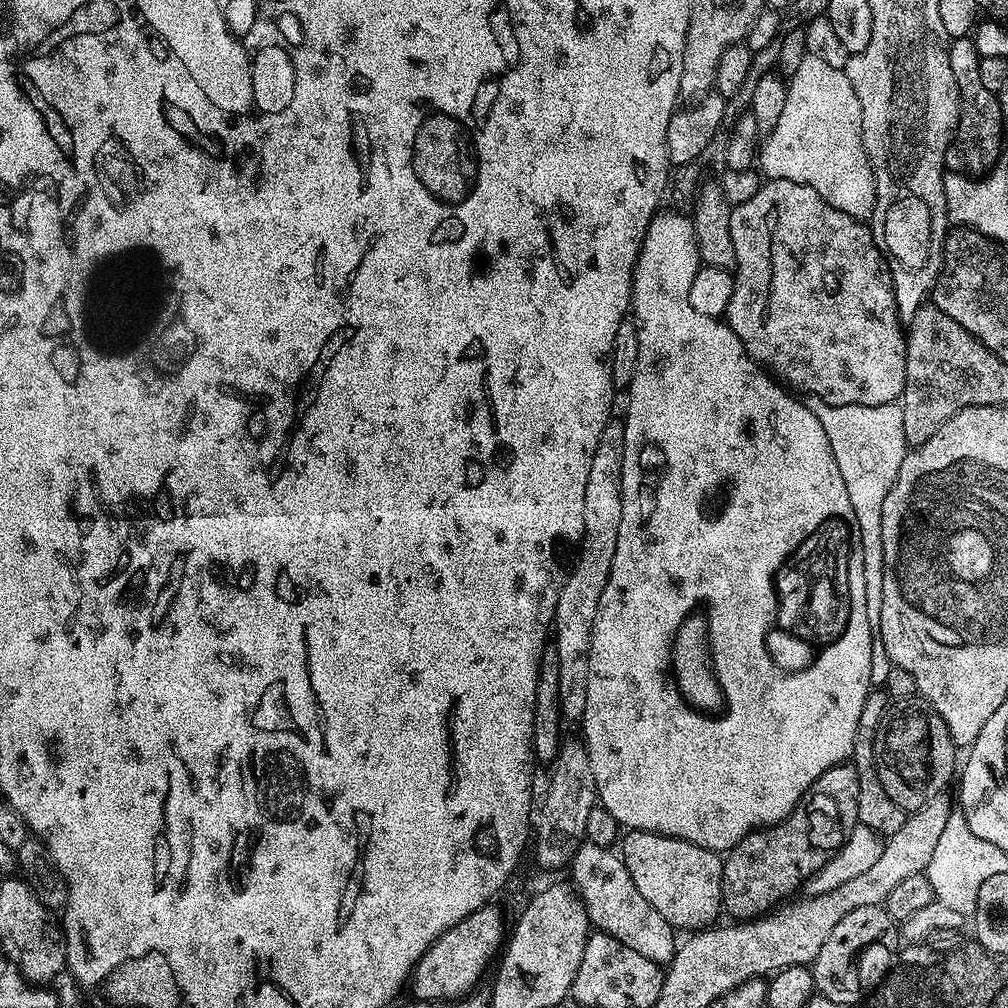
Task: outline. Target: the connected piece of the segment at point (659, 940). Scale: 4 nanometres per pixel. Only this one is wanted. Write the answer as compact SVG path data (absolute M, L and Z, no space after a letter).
M581 843L572 853L571 887L584 904L588 915L588 923L595 931L605 932L618 942L630 946L630 950L638 950L642 958L650 958L650 962L666 966L674 958L678 947L678 936L672 925L642 898L638 886L634 886L634 878L630 878L630 870L626 870L623 859L615 856L612 848L603 848L597 844Z

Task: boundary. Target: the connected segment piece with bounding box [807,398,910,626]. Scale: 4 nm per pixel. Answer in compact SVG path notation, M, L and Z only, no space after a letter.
M819 398L809 399L807 406L816 415L816 420L822 422L826 438L830 438L830 450L834 450L834 460L838 462L838 470L842 470L846 494L850 494L850 503L858 518L866 578L866 618L870 618L872 625L876 626L882 618L882 502L886 502L886 494L894 486L904 456L910 451L904 433L904 410L899 403L862 406L830 404Z

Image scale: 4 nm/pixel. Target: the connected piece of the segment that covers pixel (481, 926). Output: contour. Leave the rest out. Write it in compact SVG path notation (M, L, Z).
M495 903L484 904L478 910L474 910L466 918L457 920L454 926L450 926L430 947L422 954L422 958L416 961L416 967L410 972L411 995L418 1000L447 1000L455 1001L464 997L473 988L477 987L484 979L484 971L493 967L498 953L506 940L506 924L504 928L504 916L495 908Z

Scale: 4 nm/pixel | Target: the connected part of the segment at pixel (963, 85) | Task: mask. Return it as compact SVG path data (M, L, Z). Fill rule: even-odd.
M956 38L949 43L950 70L954 70L956 85L960 91L960 121L952 145L944 159L945 165L952 172L965 174L984 174L1001 159L1000 135L1006 128L1002 118L1000 97L986 90L979 74L981 57L976 49L976 41L972 38Z

